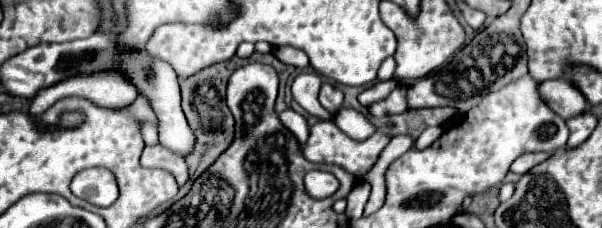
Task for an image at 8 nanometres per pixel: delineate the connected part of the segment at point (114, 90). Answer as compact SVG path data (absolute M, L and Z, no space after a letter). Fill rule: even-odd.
M105 70L105 72L93 72L89 76L73 76L73 78L65 78L49 88L43 88L35 94L35 98L31 100L31 114L41 114L45 112L49 106L53 106L59 98L65 96L83 96L89 98L91 102L95 102L97 106L103 108L123 108L129 106L135 98L137 98L137 86L131 84L129 76L125 76L125 72L121 70Z

